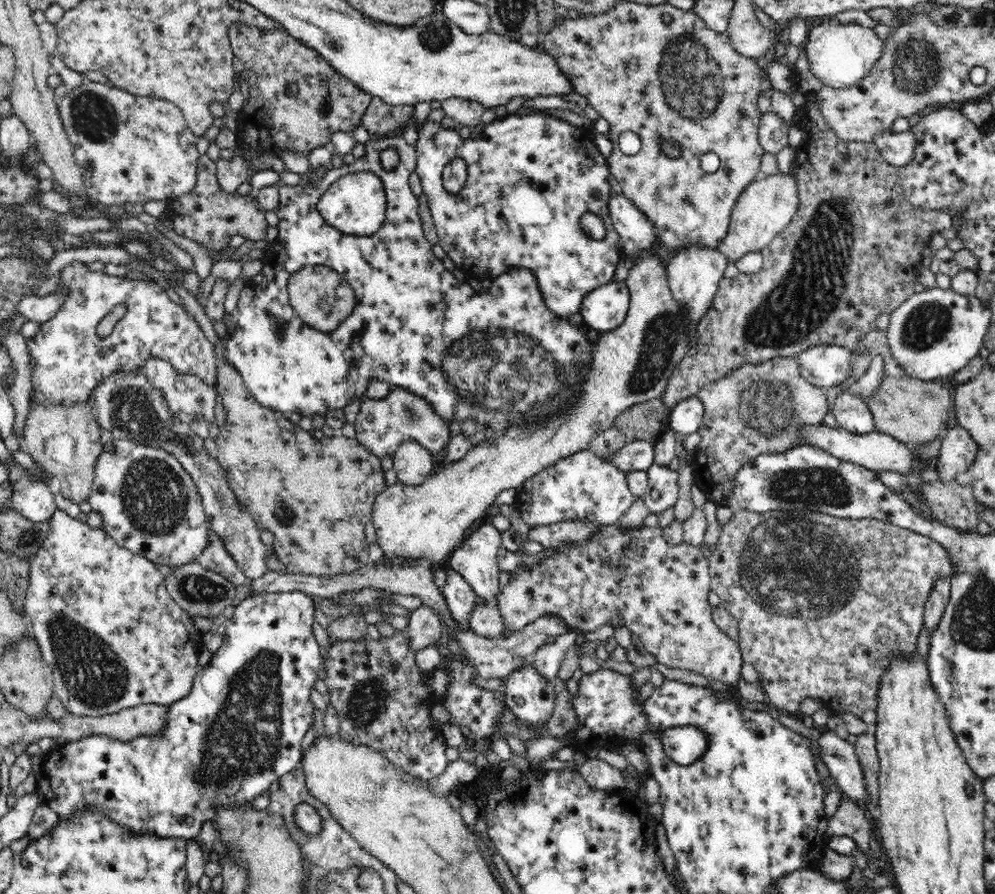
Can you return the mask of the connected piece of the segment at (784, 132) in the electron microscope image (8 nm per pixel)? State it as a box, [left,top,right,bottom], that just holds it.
[758,113,788,155]

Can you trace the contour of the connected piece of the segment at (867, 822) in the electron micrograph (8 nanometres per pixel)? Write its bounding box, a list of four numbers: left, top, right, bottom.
[824,795,876,853]

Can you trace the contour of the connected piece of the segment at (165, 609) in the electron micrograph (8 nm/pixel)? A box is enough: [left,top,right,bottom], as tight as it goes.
[24,508,202,716]

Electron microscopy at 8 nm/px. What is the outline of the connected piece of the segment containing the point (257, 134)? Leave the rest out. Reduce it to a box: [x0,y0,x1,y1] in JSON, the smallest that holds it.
[228,24,373,154]

